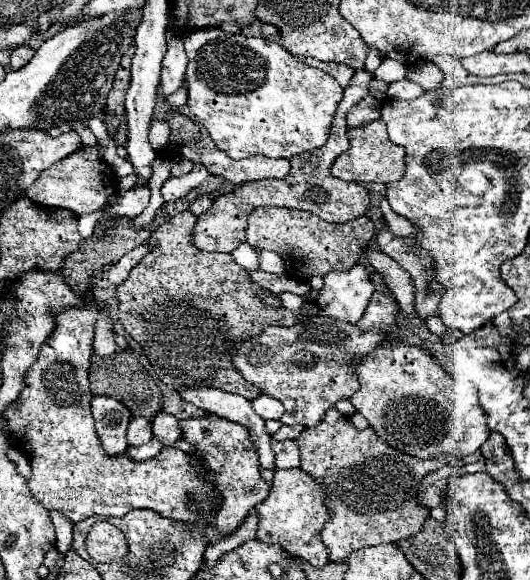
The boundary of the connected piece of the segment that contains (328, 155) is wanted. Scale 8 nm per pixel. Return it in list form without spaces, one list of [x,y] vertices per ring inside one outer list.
[[[365,69],[357,71],[353,75],[349,87],[345,89],[341,103],[337,105],[333,125],[331,125],[331,135],[323,147],[295,155],[291,159],[291,171],[285,179],[263,179],[263,181],[247,182],[229,195],[221,195],[219,199],[215,199],[211,209],[203,215],[203,219],[201,219],[201,215],[197,217],[197,225],[193,229],[193,243],[205,251],[221,251],[221,253],[235,251],[245,241],[247,217],[251,215],[253,209],[257,209],[261,205],[275,205],[275,207],[309,211],[309,213],[321,217],[329,223],[345,223],[349,219],[365,215],[371,207],[371,193],[361,183],[335,179],[331,175],[331,165],[339,157],[339,153],[349,149],[345,115],[347,115],[347,109],[357,105],[367,95],[371,79],[373,79],[373,75]]]

